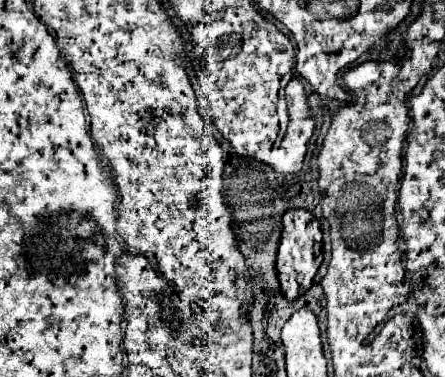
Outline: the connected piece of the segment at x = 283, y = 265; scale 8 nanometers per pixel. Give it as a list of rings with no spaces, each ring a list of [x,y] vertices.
[[[288,209],[282,215],[282,239],[278,245],[278,259],[276,259],[276,273],[280,281],[280,289],[286,299],[296,299],[312,285],[312,277],[316,275],[322,257],[318,247],[322,245],[322,231],[318,219],[306,209]]]

